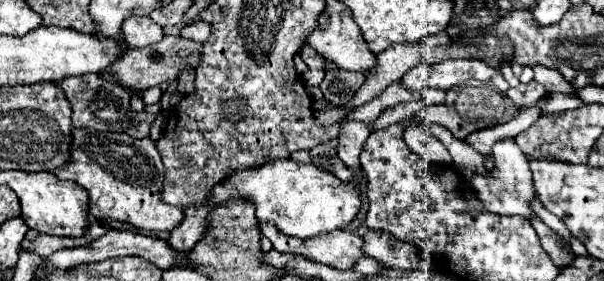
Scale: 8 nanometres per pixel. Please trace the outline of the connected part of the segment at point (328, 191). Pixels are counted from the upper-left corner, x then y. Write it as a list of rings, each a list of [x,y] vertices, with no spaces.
[[[291,159],[267,161],[255,169],[233,171],[227,179],[217,183],[211,191],[211,197],[205,203],[191,205],[183,209],[183,221],[171,231],[169,245],[179,251],[191,251],[197,241],[205,237],[209,227],[209,215],[225,205],[227,201],[249,201],[255,207],[257,223],[275,223],[283,235],[291,237],[313,237],[319,233],[329,233],[343,229],[359,213],[359,193],[355,185],[339,181],[335,175],[319,171],[315,165],[295,163]]]

